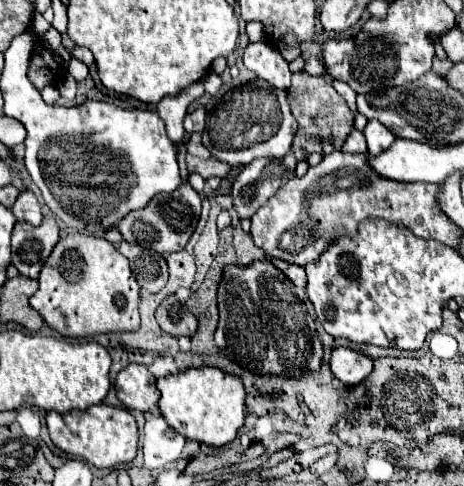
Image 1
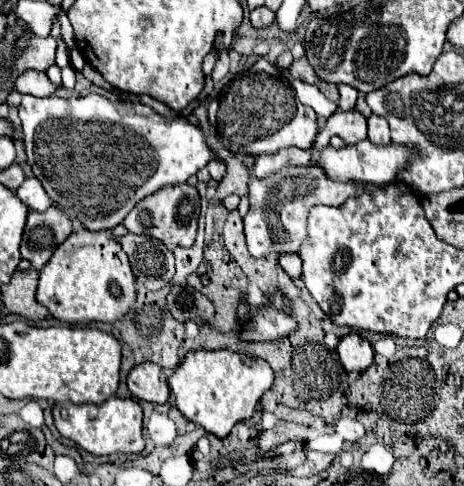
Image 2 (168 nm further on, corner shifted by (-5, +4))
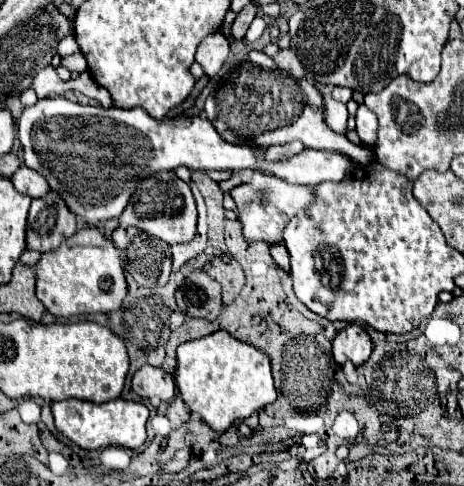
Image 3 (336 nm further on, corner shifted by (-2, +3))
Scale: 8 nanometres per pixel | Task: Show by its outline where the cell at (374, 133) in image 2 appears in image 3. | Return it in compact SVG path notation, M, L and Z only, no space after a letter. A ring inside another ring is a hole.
M360 105L358 113L356 113L356 133L364 145L372 147L376 143L378 117L366 105Z

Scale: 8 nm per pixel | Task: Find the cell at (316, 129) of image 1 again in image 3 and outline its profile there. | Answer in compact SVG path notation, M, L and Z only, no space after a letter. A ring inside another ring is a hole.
M280 49L278 55L274 57L274 61L276 61L276 65L278 65L282 71L290 73L292 77L296 77L296 79L304 79L304 77L306 77L306 71L304 71L302 63L298 61L296 53L292 53L292 49L284 49L284 51Z

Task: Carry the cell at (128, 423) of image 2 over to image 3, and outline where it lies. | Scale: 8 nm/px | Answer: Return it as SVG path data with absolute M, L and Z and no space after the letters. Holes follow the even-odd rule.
M66 399L52 405L56 429L82 449L102 449L110 445L120 445L128 449L138 449L146 441L146 419L148 407L144 403L114 399L108 403L88 403L82 399Z

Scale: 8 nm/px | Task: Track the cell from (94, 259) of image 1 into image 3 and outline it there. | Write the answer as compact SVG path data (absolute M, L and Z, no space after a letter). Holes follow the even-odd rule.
M96 227L76 231L64 245L44 253L36 263L36 297L54 317L112 313L128 293L118 249Z

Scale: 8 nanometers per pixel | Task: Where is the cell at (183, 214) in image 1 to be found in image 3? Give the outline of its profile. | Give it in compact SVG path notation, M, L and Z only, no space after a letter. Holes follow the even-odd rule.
M160 171L148 179L144 179L134 195L130 197L124 213L120 215L122 227L138 227L168 245L188 243L196 235L196 203L190 191L190 185L178 179L174 173Z

